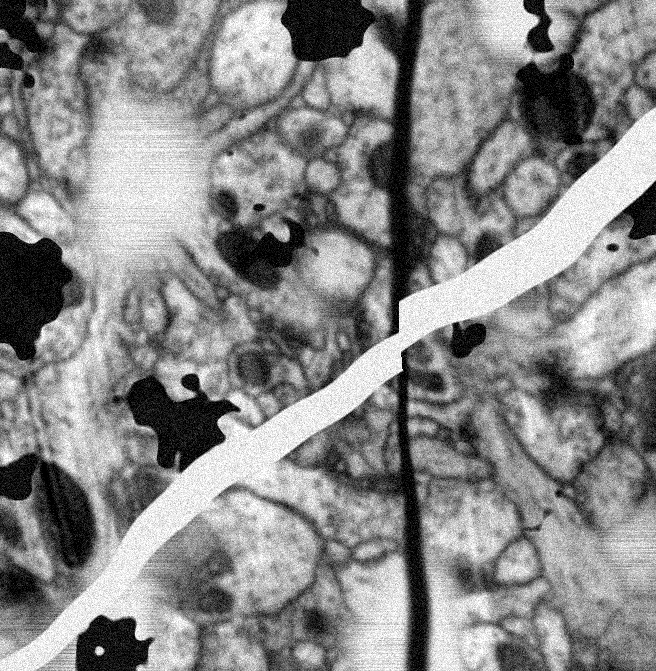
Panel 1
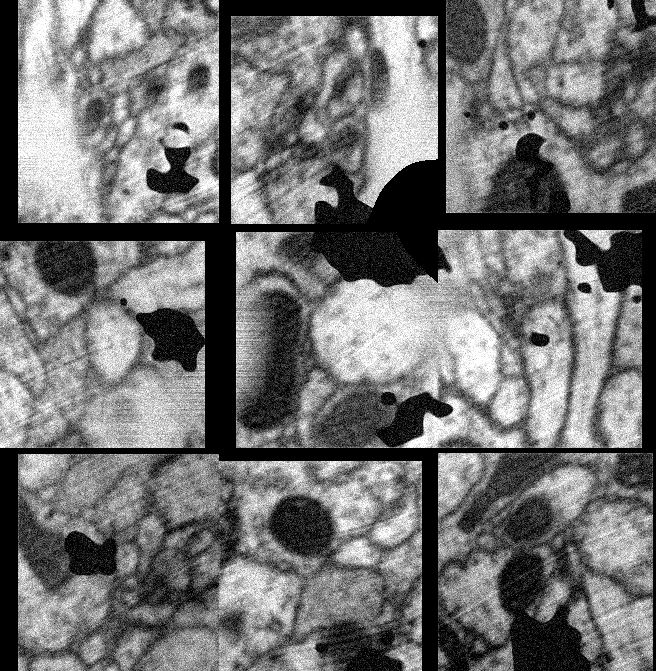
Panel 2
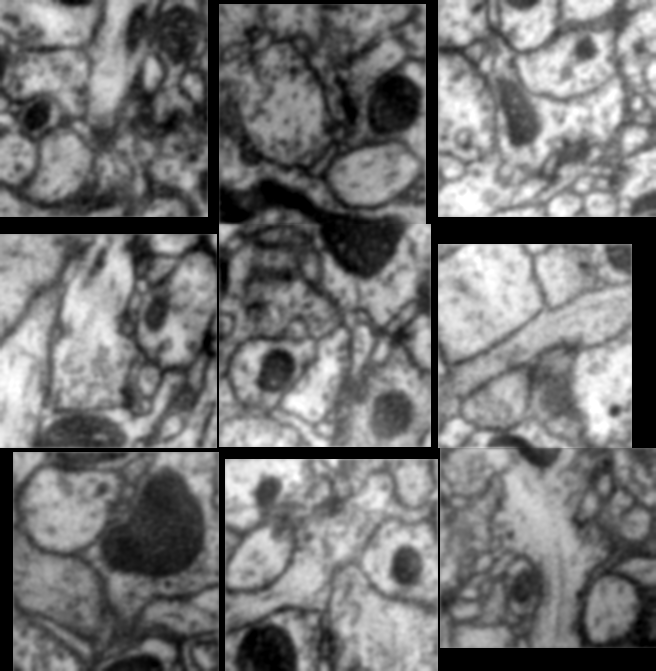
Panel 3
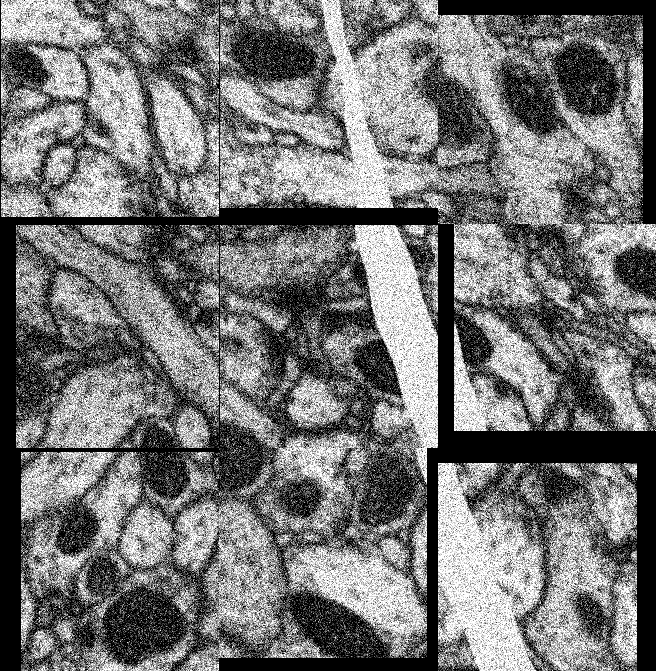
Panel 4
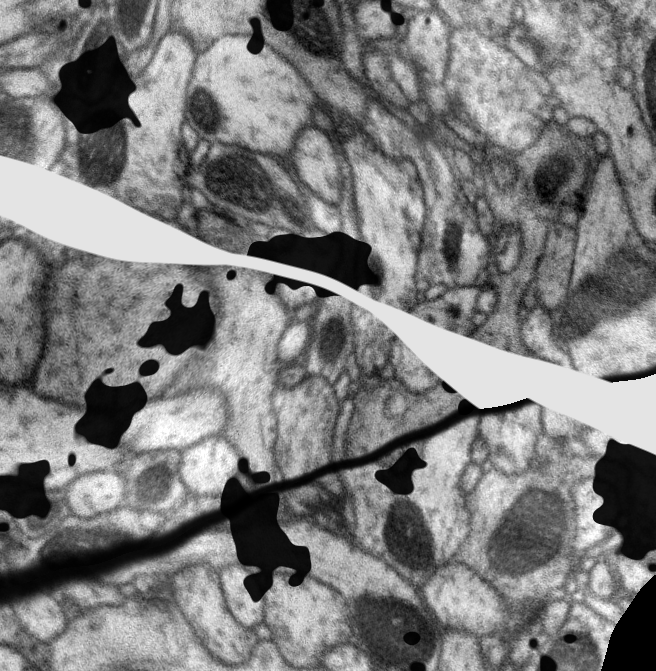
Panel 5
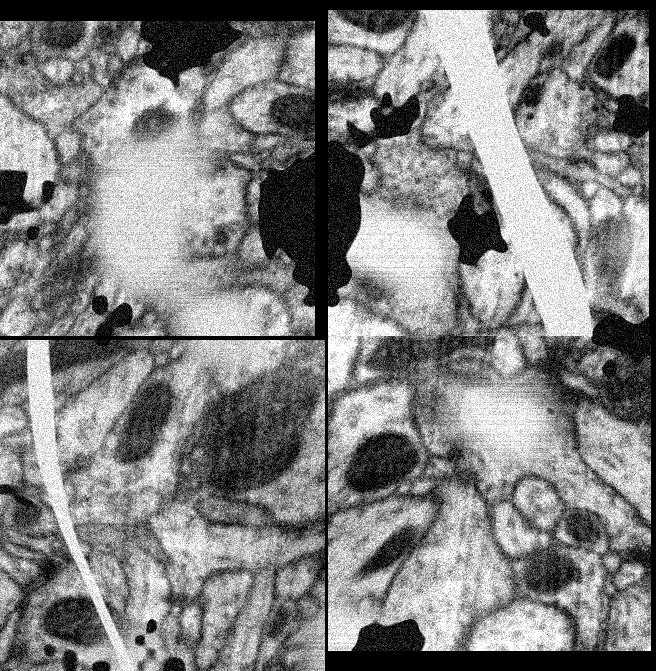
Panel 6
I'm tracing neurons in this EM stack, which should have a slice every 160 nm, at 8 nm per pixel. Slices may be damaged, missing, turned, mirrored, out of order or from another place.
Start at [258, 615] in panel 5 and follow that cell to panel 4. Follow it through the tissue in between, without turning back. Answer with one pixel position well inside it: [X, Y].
[87, 317]

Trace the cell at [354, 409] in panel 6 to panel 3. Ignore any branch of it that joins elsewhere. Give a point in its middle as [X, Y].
[175, 318]

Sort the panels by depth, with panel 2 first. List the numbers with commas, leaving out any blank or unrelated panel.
2, 3, 6, 1, 4, 5

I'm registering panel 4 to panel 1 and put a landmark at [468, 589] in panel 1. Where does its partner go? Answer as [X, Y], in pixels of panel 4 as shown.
[87, 129]

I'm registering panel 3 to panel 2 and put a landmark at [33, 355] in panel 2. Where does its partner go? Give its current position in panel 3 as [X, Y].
[332, 585]

